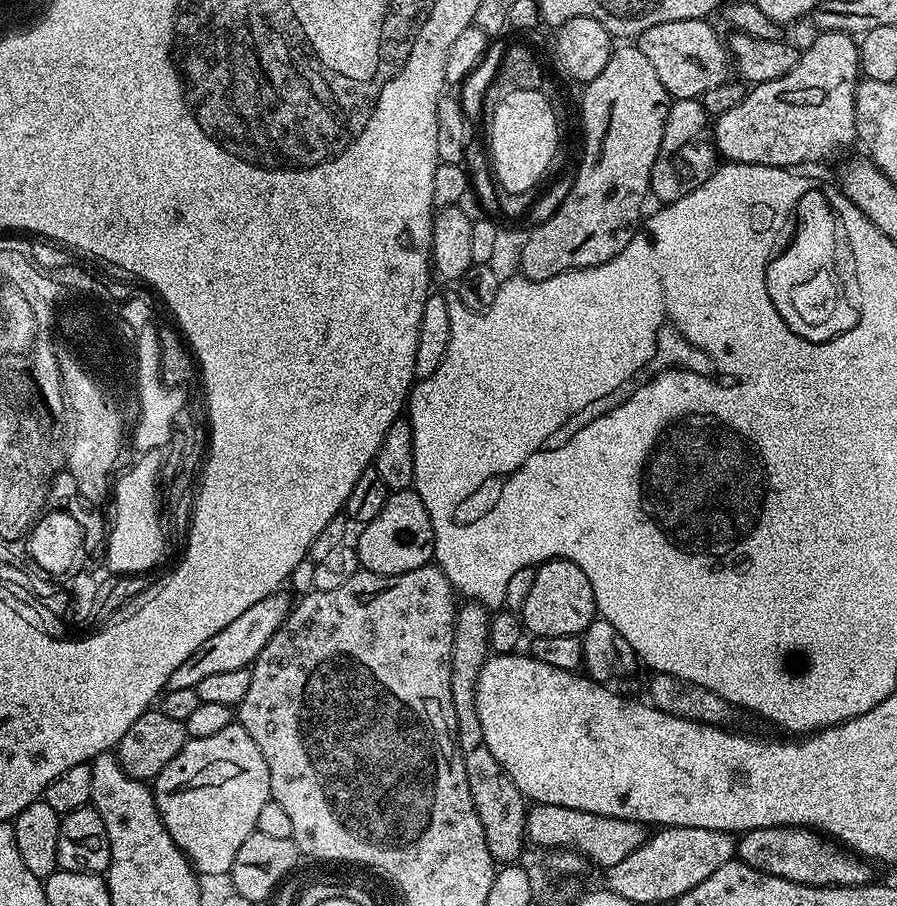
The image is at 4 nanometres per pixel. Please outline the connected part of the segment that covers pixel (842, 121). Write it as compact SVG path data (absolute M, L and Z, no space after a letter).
M847 32L816 34L790 74L749 87L738 106L715 117L717 153L733 164L790 169L830 159L835 148L856 140L854 102L861 76L860 50L853 37Z

